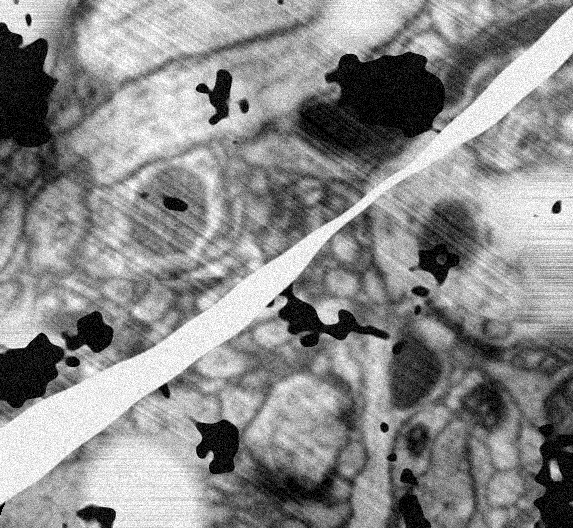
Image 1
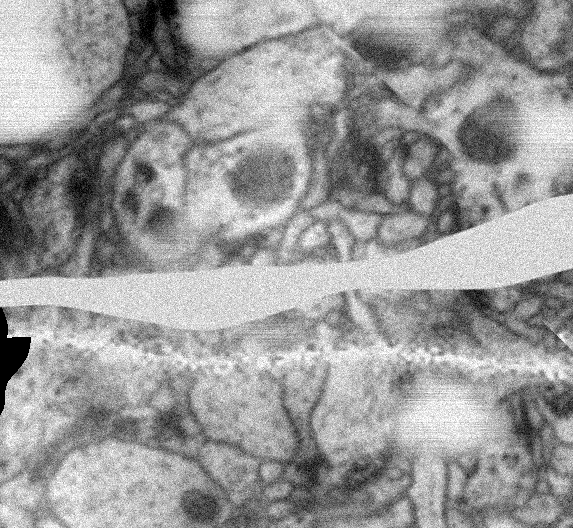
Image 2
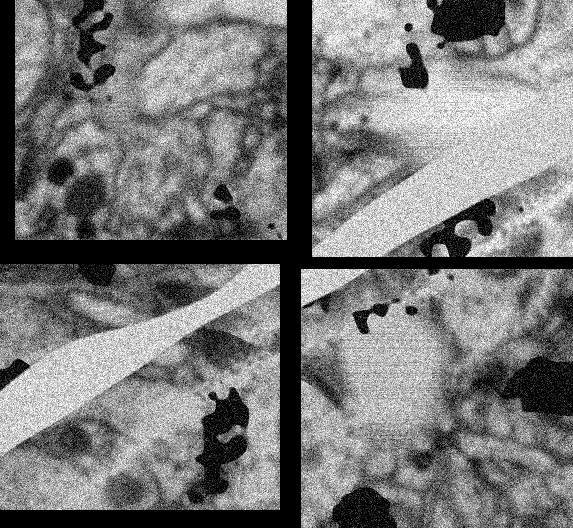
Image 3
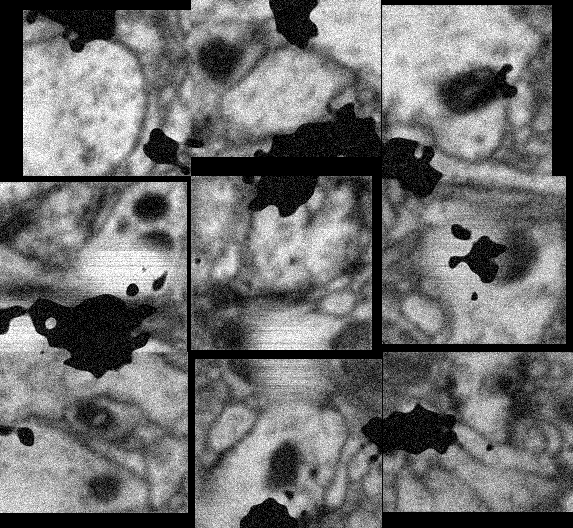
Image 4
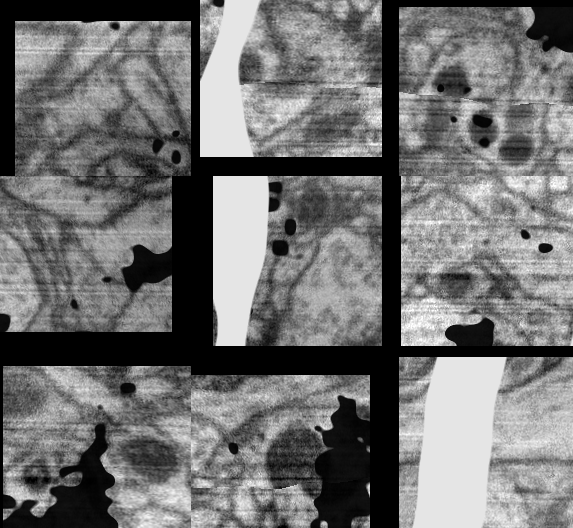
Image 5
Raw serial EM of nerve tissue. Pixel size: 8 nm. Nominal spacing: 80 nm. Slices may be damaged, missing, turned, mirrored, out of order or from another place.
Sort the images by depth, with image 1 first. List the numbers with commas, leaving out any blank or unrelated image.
1, 2, 5, 3, 4

